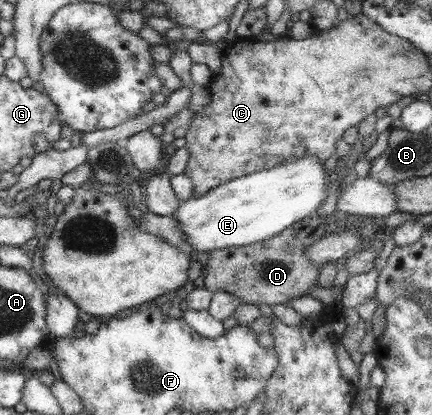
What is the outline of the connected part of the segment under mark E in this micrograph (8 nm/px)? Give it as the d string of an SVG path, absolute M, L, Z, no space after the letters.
M304 156L293 159L293 162L289 161L269 167L267 170L241 175L239 178L214 186L201 196L195 198L190 196L187 200L180 201L177 210L170 215L178 224L176 229L182 232L184 240L192 248L193 256L204 257L211 250L247 246L267 240L294 222L309 216L314 210L317 210L321 199L327 196L325 194L326 181L323 165L318 161L318 158Z

